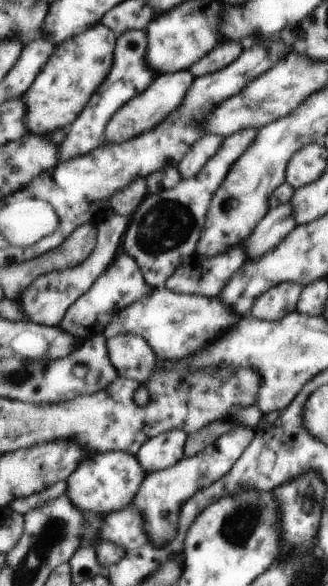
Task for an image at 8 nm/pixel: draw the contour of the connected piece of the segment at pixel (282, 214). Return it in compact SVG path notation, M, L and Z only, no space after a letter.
M292 203L270 207L268 215L261 219L253 234L244 242L247 259L261 259L284 242L298 227Z

